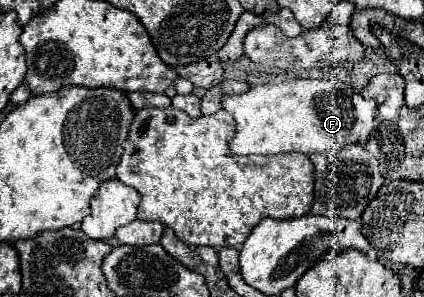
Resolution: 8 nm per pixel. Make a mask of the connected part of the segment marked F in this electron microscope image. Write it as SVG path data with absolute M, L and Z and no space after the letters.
M359 60L354 64L350 64L350 61L343 63L341 75L339 75L339 63L323 69L309 69L309 79L305 79L307 77L305 69L301 69L301 73L303 75L297 75L295 71L295 81L289 81L289 83L253 85L249 91L241 95L223 95L223 101L221 101L223 109L231 113L233 119L237 121L235 137L231 139L231 145L229 145L235 155L251 155L251 153L275 155L275 153L289 153L289 151L313 155L313 153L323 153L331 149L341 149L347 143L369 139L369 133L373 131L373 117L377 113L377 105L375 105L375 99L365 99L361 95L363 87L371 81L371 67L365 61Z

